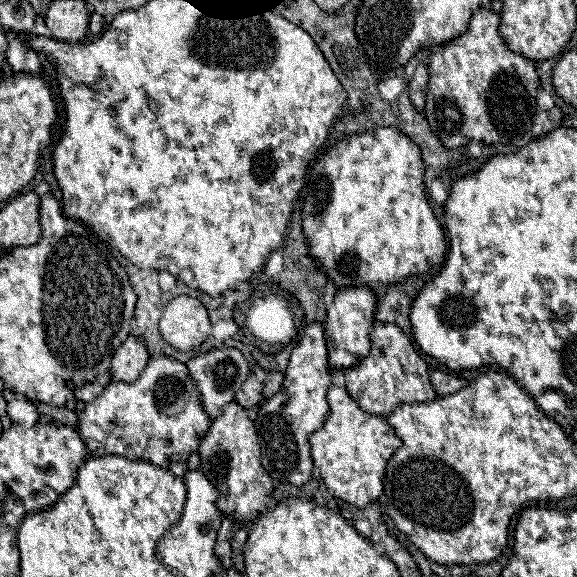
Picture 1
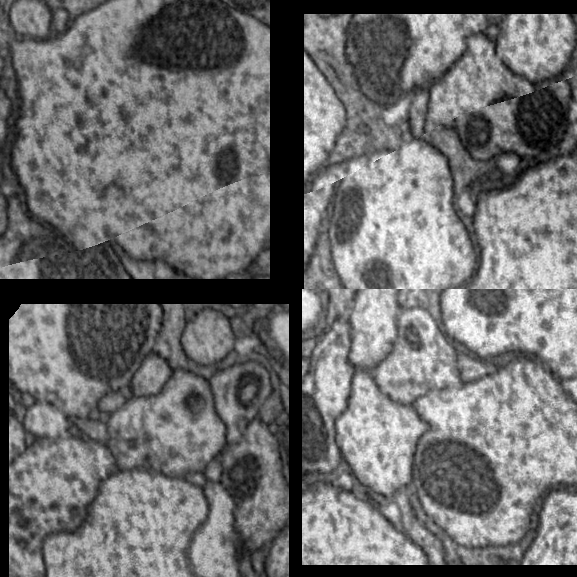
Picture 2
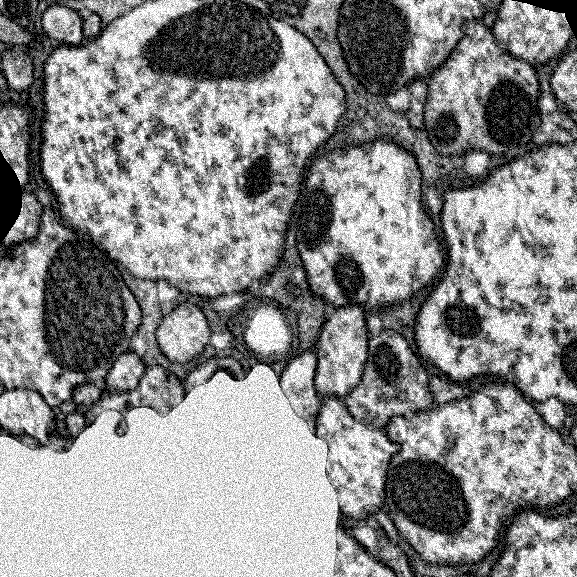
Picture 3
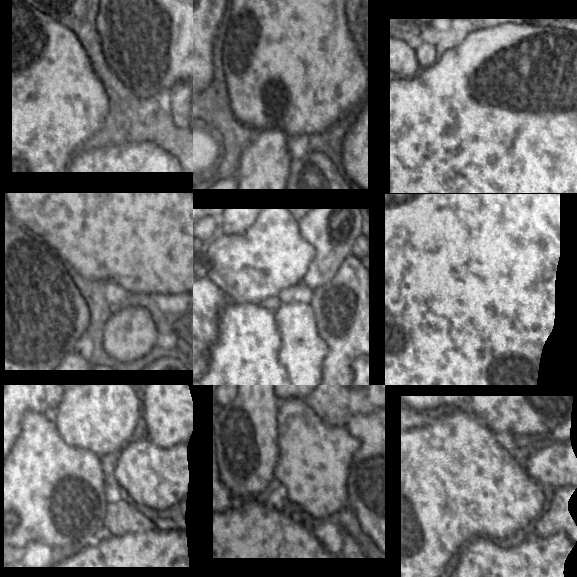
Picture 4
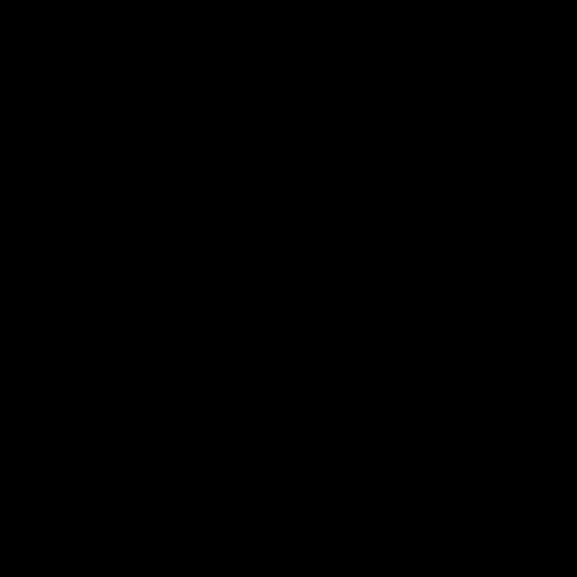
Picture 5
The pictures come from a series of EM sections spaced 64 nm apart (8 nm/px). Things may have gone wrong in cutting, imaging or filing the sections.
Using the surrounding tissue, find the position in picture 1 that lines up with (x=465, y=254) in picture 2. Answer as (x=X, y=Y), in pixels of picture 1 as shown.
(x=434, y=246)

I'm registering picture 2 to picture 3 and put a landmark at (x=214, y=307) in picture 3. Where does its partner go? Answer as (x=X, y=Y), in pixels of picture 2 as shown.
(x=238, y=317)

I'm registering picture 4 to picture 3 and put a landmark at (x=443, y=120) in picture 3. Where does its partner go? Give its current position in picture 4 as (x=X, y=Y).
(x=8, y=507)

